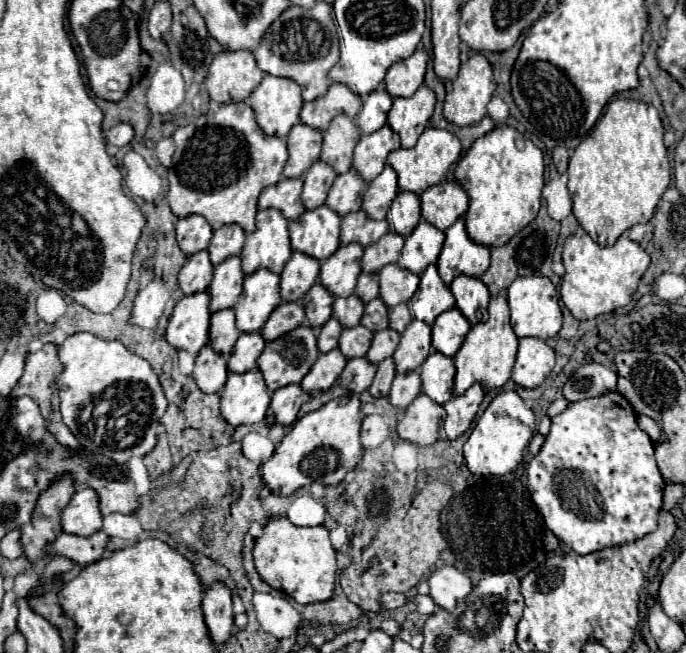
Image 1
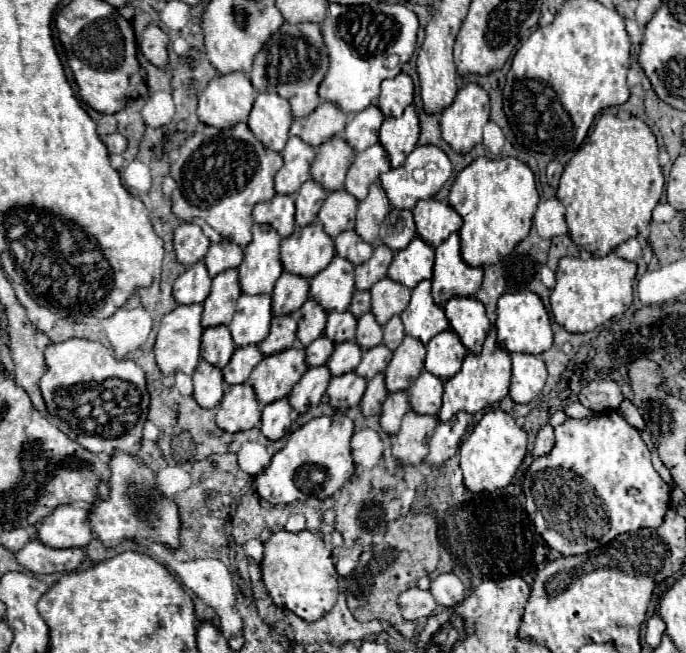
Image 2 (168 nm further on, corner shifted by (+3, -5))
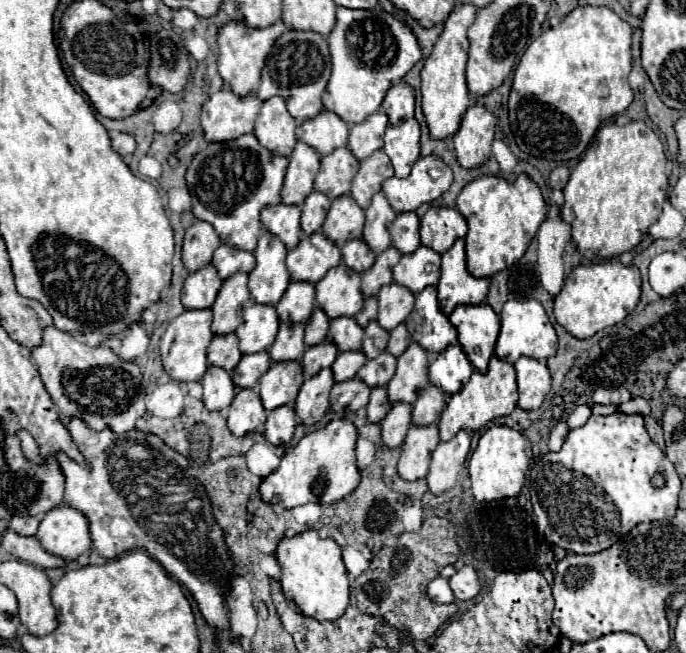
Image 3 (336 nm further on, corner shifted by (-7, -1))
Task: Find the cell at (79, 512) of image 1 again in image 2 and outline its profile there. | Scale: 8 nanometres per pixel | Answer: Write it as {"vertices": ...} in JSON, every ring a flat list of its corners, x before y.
{"vertices":[[65,504,41,520,39,542,49,548,85,548,93,538,89,528,89,510,77,504]]}

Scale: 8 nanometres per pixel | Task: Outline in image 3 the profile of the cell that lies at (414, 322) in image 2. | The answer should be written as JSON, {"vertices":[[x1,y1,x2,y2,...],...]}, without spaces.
{"vertices":[[427,286,417,294,415,308,405,320,409,332,411,332,411,322,413,322,413,340,429,352,441,352,449,344,457,342,455,326,451,326,449,318,441,312,437,304,435,286]]}

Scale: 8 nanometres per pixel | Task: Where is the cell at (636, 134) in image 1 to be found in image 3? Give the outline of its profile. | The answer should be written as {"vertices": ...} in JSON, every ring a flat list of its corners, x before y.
{"vertices":[[607,122,599,128,595,142,589,144,583,158,571,172,571,178,565,192,565,204,561,218,571,224,573,228,573,240,577,244,577,250,587,260,607,260,613,256,619,256,631,248,635,248,641,238,645,236,647,228,657,222,661,216,663,204,667,202,667,190,669,190,669,178,665,172,665,150,659,136,643,122,629,122,625,126,619,126,615,122]]}

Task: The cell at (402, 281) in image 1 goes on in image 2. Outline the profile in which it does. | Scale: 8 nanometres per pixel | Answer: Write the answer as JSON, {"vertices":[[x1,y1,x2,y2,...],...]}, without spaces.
{"vertices":[[383,278,369,292,371,292,371,312,381,326,387,324,391,316,401,314,411,298,411,290,391,278]]}

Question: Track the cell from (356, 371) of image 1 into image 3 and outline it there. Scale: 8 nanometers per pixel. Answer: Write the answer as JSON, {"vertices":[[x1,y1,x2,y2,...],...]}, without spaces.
{"vertices":[[359,378,337,382,331,390,331,408,337,414,357,412,367,406,369,392,371,392,371,388]]}

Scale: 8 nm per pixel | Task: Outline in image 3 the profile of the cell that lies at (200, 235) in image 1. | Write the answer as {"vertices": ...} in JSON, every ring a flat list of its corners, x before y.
{"vertices":[[195,220,185,230,183,240,183,264,189,268,189,272,195,272,211,262,213,252,219,248,221,240,215,232,215,228,209,222]]}

